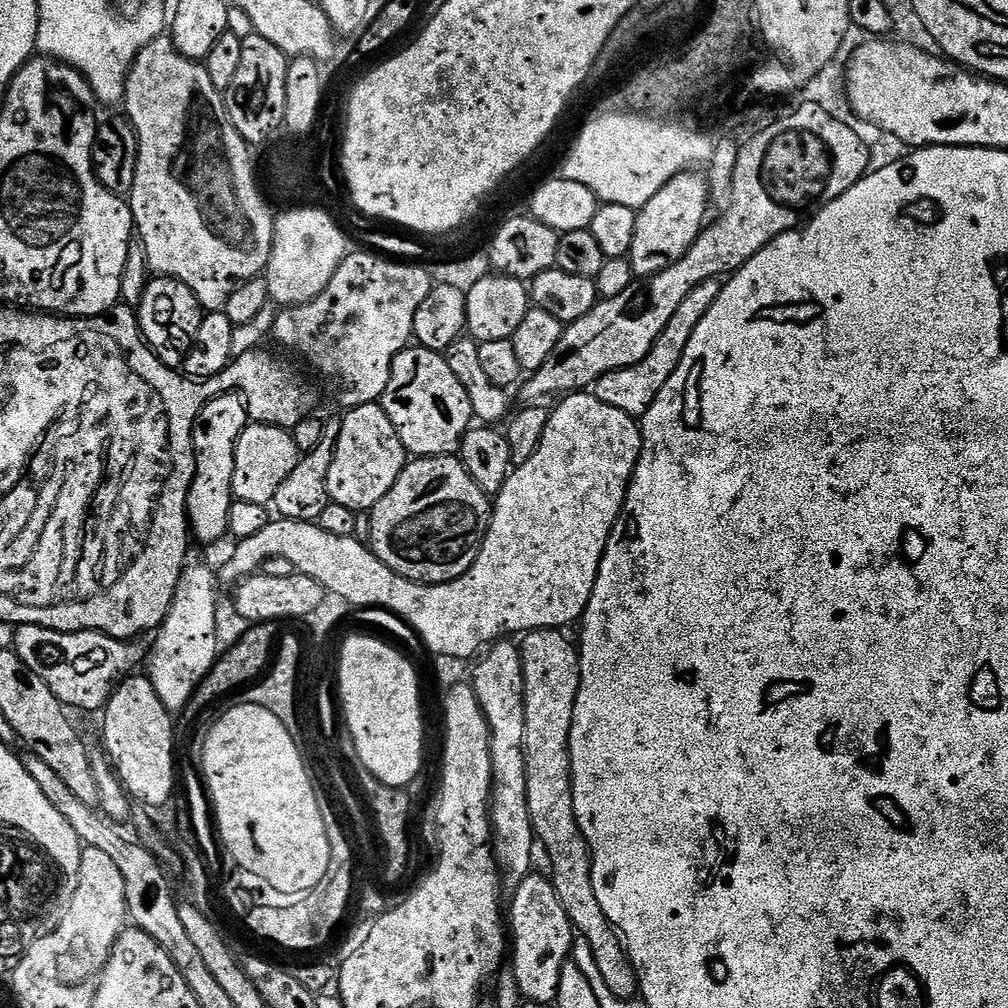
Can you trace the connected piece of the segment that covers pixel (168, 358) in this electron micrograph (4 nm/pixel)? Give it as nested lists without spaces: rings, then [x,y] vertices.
[[[156,276],[149,279],[146,290],[142,294],[138,305],[138,326],[142,330],[143,339],[149,348],[160,357],[160,360],[167,368],[179,369],[184,363],[184,359],[190,354],[190,350],[196,341],[198,326],[204,321],[205,309],[200,307],[198,298],[182,282],[172,280],[168,276]]]

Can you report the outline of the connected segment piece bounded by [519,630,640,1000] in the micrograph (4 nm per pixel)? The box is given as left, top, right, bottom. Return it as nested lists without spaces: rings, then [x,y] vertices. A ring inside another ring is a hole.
[[[541,630],[539,632],[527,633],[519,641],[520,657],[522,658],[522,674],[524,675],[524,701],[526,702],[526,738],[524,739],[524,757],[526,758],[526,798],[528,799],[528,809],[530,810],[530,818],[532,819],[532,828],[536,832],[536,840],[544,847],[544,852],[548,855],[548,864],[552,867],[550,871],[550,879],[554,890],[558,894],[558,902],[562,902],[562,910],[566,910],[566,914],[570,918],[573,929],[582,938],[586,938],[586,942],[590,942],[590,954],[594,954],[594,966],[598,966],[598,971],[602,973],[602,978],[606,981],[607,988],[614,993],[614,998],[622,998],[623,1000],[637,999],[640,983],[636,977],[636,971],[632,963],[628,961],[628,954],[624,950],[624,945],[620,939],[619,932],[613,928],[612,923],[606,918],[606,914],[602,914],[602,906],[598,906],[598,897],[594,894],[594,882],[592,881],[592,854],[588,850],[588,843],[582,834],[582,830],[576,821],[574,814],[574,798],[572,797],[572,763],[570,762],[570,726],[574,718],[574,702],[578,698],[578,690],[580,689],[580,653],[577,645],[572,644],[564,637],[565,633],[560,630]]]

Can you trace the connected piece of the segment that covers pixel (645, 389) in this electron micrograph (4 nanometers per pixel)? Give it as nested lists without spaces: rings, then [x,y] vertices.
[[[719,279],[707,280],[694,286],[694,290],[690,290],[690,294],[686,294],[686,298],[682,298],[682,306],[678,306],[678,310],[674,310],[674,318],[670,318],[670,322],[666,322],[666,330],[662,330],[662,334],[658,334],[650,354],[646,354],[646,358],[642,358],[642,362],[638,362],[634,366],[619,368],[596,380],[594,395],[598,398],[598,402],[602,402],[606,406],[614,406],[614,410],[622,410],[626,414],[642,418],[646,414],[646,410],[650,410],[654,398],[658,398],[662,386],[666,386],[670,374],[674,374],[674,370],[678,370],[678,362],[682,362],[682,354],[686,354],[686,342],[690,342],[690,334],[694,334],[694,330],[698,330],[698,322],[702,322],[702,318],[706,318],[706,310],[710,310],[710,306],[714,306],[721,287]]]

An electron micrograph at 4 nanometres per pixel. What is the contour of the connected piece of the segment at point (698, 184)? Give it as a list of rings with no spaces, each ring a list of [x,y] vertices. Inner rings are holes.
[[[685,170],[676,175],[673,180],[646,206],[639,209],[634,230],[634,246],[630,253],[632,261],[632,275],[636,278],[657,276],[662,270],[674,266],[674,262],[681,260],[690,250],[690,246],[700,236],[705,227],[704,215],[710,205],[709,187],[707,179],[693,170]]]

